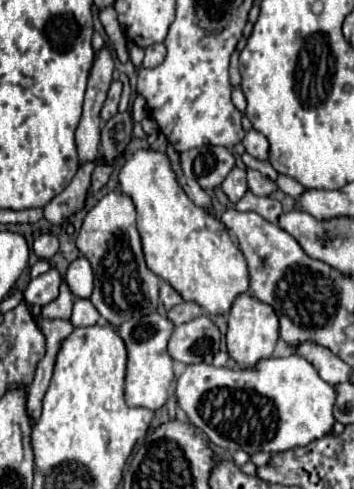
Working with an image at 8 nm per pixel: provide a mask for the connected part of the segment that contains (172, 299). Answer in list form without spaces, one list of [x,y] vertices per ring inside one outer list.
[[[160,283],[160,301],[164,303],[164,309],[168,311],[168,309],[172,309],[174,305],[178,305],[178,303],[182,303],[182,297],[168,285],[168,283]]]

